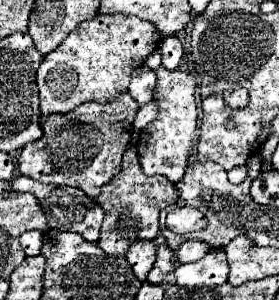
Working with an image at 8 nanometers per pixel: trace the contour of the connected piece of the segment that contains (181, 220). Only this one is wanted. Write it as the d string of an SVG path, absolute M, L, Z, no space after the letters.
M178 208L174 212L170 212L166 216L166 226L170 230L174 230L176 234L184 234L184 232L192 232L192 230L200 230L206 226L206 218L202 214L198 214L198 210L192 208Z

